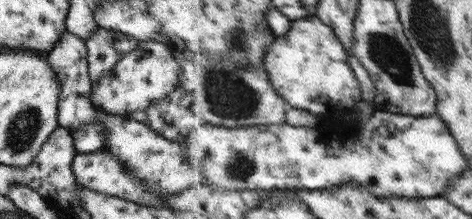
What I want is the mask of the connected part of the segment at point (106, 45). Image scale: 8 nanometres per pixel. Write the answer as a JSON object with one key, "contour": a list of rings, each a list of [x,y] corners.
{"contour":[[[96,27],[97,30],[92,37],[85,41],[89,79],[93,82],[98,82],[104,74],[108,74],[116,66],[122,56],[140,46],[132,36]]]}

